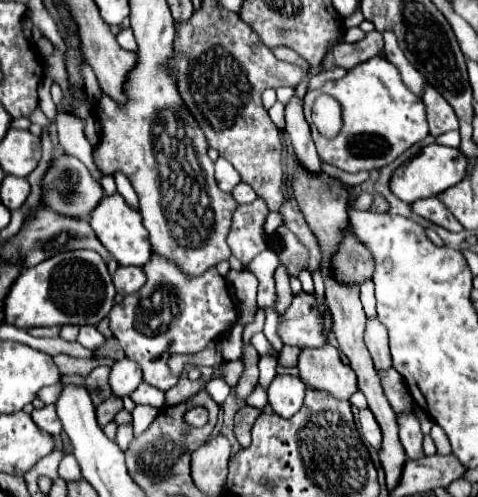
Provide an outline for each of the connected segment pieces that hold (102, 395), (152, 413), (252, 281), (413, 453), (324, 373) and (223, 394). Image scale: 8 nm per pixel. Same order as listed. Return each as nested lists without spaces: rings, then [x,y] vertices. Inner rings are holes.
[[[99,365],[99,367],[95,367],[95,369],[87,375],[87,379],[85,379],[85,387],[87,387],[87,391],[89,391],[89,395],[91,395],[91,399],[93,399],[95,405],[103,403],[103,401],[111,395],[111,387],[109,387],[109,383],[107,383],[109,371],[111,371],[109,367]]]
[[[137,404],[133,413],[131,413],[133,419],[134,437],[137,437],[144,432],[158,413],[159,411],[155,407]]]
[[[249,269],[229,271],[227,283],[231,285],[235,299],[241,305],[239,307],[241,319],[237,323],[253,321],[253,317],[257,313],[257,301],[255,301],[255,297],[257,297],[257,277]]]
[[[413,413],[399,415],[399,439],[409,459],[423,459],[423,433],[419,429],[419,421]]]
[[[333,345],[303,349],[299,355],[299,377],[309,389],[327,391],[337,399],[351,399],[359,391],[353,369],[341,361]]]
[[[213,377],[213,379],[205,385],[205,389],[209,389],[211,397],[213,397],[219,405],[223,405],[223,401],[227,399],[227,395],[231,393],[231,387],[229,387],[223,379],[219,379],[219,377]]]

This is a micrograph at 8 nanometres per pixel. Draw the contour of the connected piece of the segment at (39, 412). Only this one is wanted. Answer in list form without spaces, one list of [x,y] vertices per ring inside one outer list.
[[[45,405],[45,407],[41,407],[41,409],[33,409],[31,417],[33,417],[35,425],[37,425],[41,431],[45,431],[45,433],[49,433],[49,435],[53,435],[53,437],[57,437],[57,435],[61,433],[61,421],[59,421],[59,417],[57,417],[57,413],[55,413],[55,407]]]

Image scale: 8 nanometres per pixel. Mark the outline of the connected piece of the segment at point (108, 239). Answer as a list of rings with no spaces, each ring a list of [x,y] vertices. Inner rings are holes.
[[[115,193],[111,197],[105,195],[105,199],[101,199],[101,203],[97,205],[97,209],[91,215],[89,225],[93,227],[97,239],[105,245],[105,249],[117,259],[119,265],[139,265],[141,267],[149,259],[151,243],[149,243],[149,233],[143,227],[141,215],[137,211],[129,209],[123,203],[119,193]]]

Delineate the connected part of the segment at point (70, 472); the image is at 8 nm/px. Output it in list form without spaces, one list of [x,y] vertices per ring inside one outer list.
[[[63,459],[61,465],[59,465],[59,477],[65,479],[65,481],[79,481],[83,479],[81,471],[79,471],[79,465],[75,459]]]

